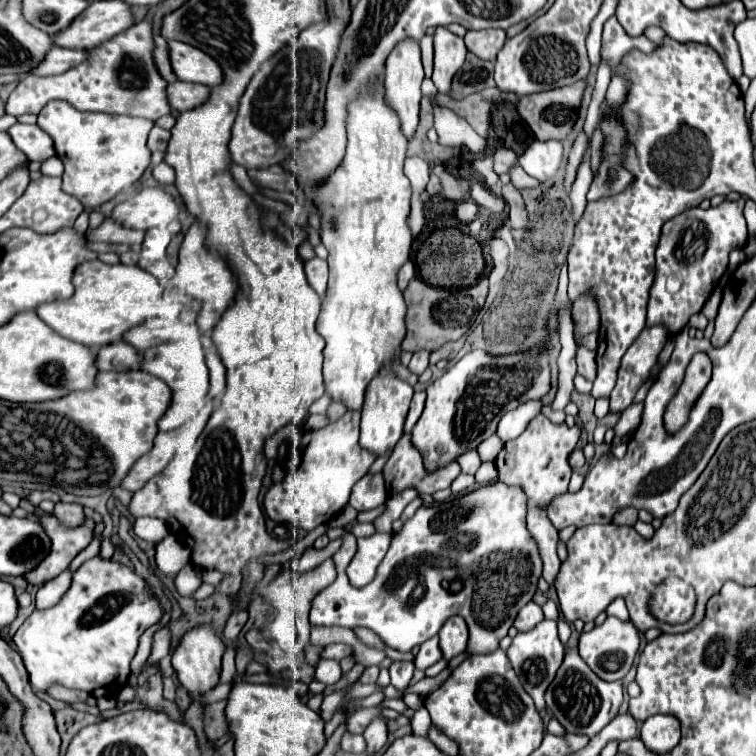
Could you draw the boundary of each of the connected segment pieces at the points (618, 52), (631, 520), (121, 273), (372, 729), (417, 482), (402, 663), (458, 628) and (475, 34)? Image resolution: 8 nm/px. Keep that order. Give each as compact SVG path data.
M612 16L606 24L604 24L604 34L602 34L602 58L610 60L612 66L618 66L618 62L622 60L624 54L628 54L630 50L636 48L636 44L644 44L644 52L650 54L658 48L656 42L648 40L648 38L632 38L624 34L624 28L620 26L620 22L616 20L616 16Z
M630 508L630 510L620 510L618 518L614 518L612 524L614 526L634 526L636 520L638 520L638 512L634 508Z
M100 260L84 262L74 272L74 286L76 294L70 302L50 302L40 306L36 314L58 334L90 348L120 342L128 330L144 324L148 318L156 318L164 306L166 290L140 266L108 266Z
M374 718L364 732L364 738L366 738L366 744L368 744L366 752L370 752L370 754L378 752L388 740L388 726L386 726L384 718Z
M404 435L384 466L388 496L396 496L406 488L414 488L418 490L418 494L432 494L436 490L448 488L458 474L460 466L456 462L450 462L446 466L428 472L422 455L411 442L411 436L404 438Z
M398 660L398 662L392 662L390 666L390 676L392 676L392 684L398 688L398 690L404 690L412 678L412 672L414 672L414 662L410 660Z
M460 616L448 618L440 628L440 650L444 660L452 660L454 656L462 654L468 642L468 628Z
M470 30L464 36L468 50L484 60L494 60L506 42L504 30Z

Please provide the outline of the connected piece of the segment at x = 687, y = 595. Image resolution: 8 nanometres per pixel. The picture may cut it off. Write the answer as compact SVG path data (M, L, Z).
M682 578L664 580L650 596L650 614L666 624L684 624L694 616L696 590Z

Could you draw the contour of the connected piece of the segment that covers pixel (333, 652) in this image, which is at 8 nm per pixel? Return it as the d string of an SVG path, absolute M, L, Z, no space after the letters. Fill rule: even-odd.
M330 644L324 648L324 652L320 654L322 658L336 658L336 660L342 660L346 656L352 656L352 646L348 644Z

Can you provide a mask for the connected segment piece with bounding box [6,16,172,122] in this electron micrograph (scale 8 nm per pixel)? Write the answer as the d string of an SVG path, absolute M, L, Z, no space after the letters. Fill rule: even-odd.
M154 16L144 18L132 26L126 34L104 42L92 50L92 58L56 76L24 76L6 102L6 112L12 116L38 114L52 98L68 100L78 110L108 112L108 114L128 114L158 120L172 114L168 102L168 82L162 78L154 64Z

